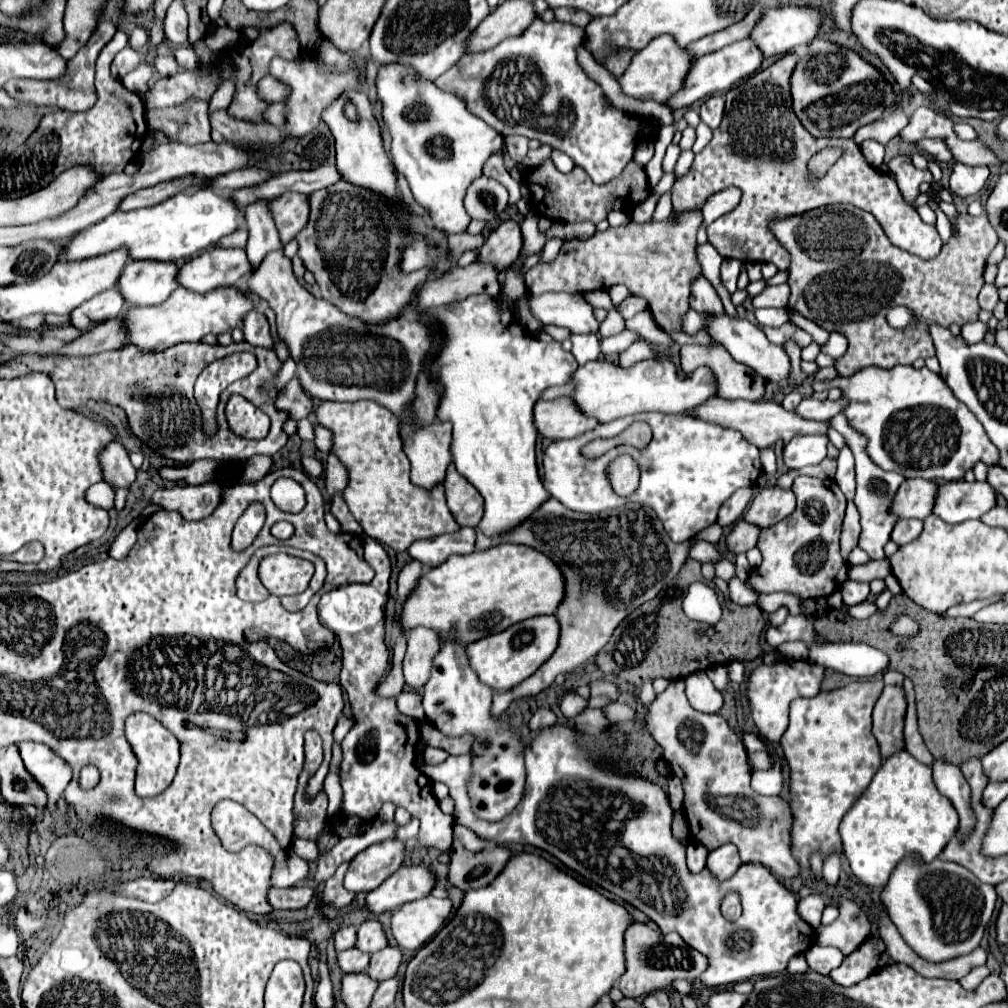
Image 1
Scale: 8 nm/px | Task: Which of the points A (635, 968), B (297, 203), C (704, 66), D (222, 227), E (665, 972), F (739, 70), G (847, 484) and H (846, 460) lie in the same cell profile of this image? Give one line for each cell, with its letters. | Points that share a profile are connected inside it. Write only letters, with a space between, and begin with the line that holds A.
A E
B
C F
D
G H

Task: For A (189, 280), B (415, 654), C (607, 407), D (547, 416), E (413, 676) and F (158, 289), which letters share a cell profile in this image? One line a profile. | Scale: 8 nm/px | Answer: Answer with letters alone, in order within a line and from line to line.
A
B E
C
D
F

